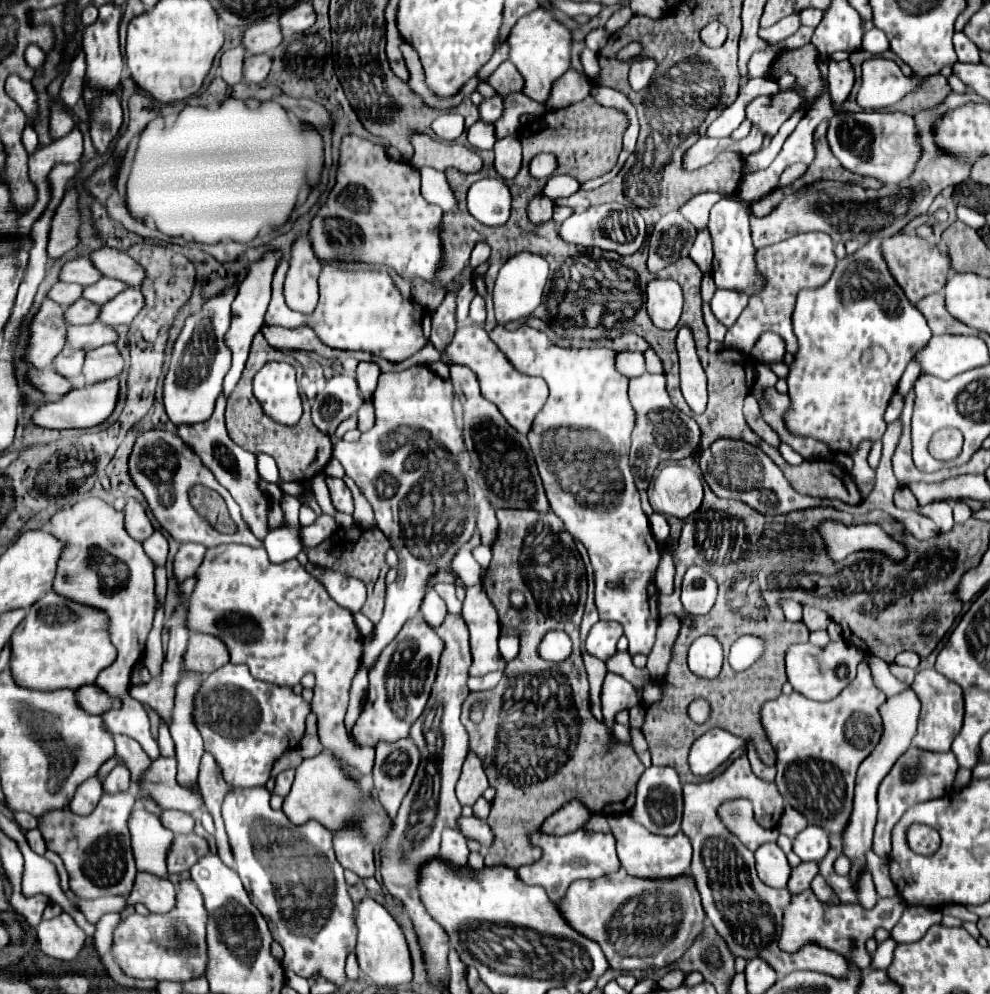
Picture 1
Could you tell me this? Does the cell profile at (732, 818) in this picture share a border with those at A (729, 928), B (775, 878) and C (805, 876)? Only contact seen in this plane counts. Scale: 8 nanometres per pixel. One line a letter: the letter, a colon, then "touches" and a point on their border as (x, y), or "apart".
A: touches (728, 828)
B: touches (764, 844)
C: apart

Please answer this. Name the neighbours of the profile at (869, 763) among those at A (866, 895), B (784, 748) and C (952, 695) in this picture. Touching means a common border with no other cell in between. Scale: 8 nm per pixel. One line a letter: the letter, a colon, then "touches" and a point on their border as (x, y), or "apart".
A: touches (860, 875)
B: touches (860, 764)
C: touches (918, 713)

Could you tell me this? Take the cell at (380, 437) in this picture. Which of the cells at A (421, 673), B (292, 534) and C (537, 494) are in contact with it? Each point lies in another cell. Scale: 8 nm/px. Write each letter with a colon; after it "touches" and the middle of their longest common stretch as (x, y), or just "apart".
A: touches (393, 639)
B: apart
C: touches (465, 441)

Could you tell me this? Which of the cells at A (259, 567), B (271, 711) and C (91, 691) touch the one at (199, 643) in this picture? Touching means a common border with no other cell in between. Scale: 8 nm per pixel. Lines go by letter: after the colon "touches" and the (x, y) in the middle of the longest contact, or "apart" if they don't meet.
A: touches (218, 639)
B: touches (217, 669)
C: apart

